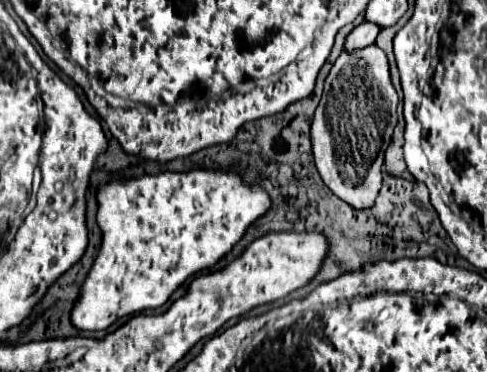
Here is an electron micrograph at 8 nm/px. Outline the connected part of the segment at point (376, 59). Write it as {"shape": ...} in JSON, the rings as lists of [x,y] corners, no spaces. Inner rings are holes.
{"shape":[[[376,44],[338,56],[326,78],[310,136],[314,164],[324,184],[354,208],[368,208],[378,196],[384,152],[398,120],[396,106],[398,94],[390,82],[388,58]]]}

